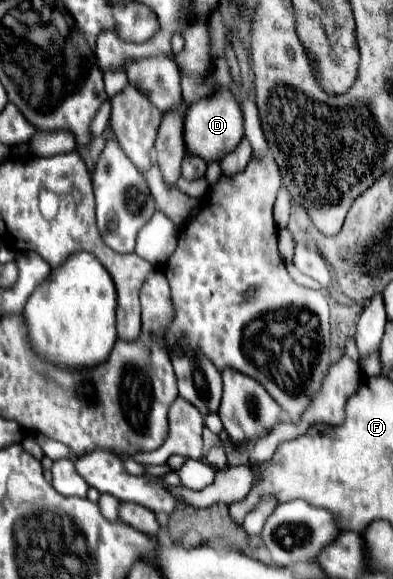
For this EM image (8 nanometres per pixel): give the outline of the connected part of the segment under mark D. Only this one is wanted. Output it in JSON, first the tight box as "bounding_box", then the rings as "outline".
{"bounding_box":[183,92,243,162],"outline":[[[217,92],[211,98],[199,100],[197,104],[187,108],[185,114],[185,126],[183,126],[183,138],[185,138],[185,150],[193,156],[203,158],[209,162],[219,162],[225,154],[229,154],[235,144],[243,138],[243,114],[239,110],[239,104],[231,92]]]}

